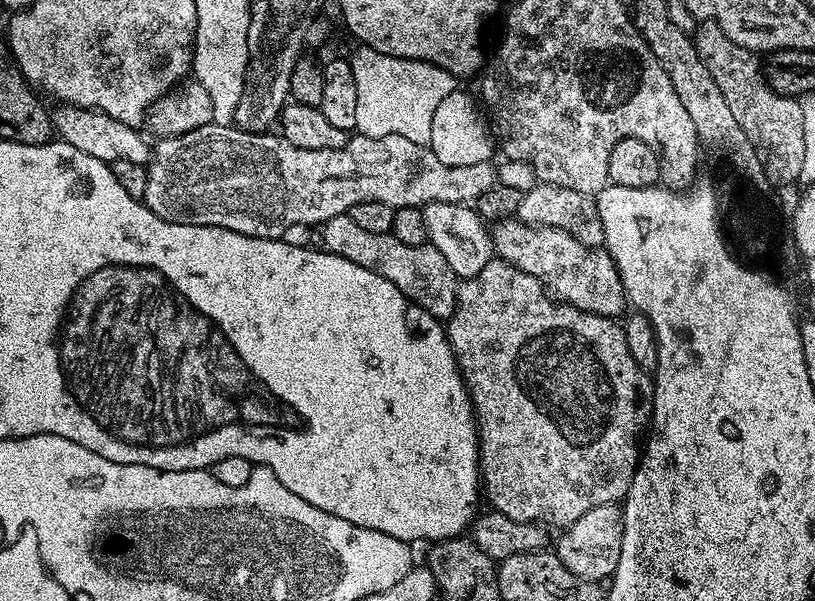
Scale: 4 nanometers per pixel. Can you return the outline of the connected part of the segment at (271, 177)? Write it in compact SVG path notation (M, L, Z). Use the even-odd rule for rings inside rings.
M213 122L206 126L198 126L198 130L190 130L186 134L177 136L165 136L155 141L151 149L151 159L146 165L146 190L142 197L144 204L158 218L175 224L193 224L194 226L214 226L222 230L234 230L238 234L246 234L254 238L266 238L267 240L278 240L284 235L284 231L295 224L307 224L319 226L326 223L330 218L342 216L358 202L382 202L391 208L423 208L425 204L434 202L450 202L451 204L468 204L479 200L486 190L497 183L496 168L491 163L475 164L474 166L446 166L446 162L438 159L427 144L410 142L410 138L402 138L398 134L386 134L382 138L370 138L359 134L349 135L341 148L330 150L302 150L298 146L290 146L283 136L279 134L265 134L263 132L245 132L243 128L237 128L232 124Z

